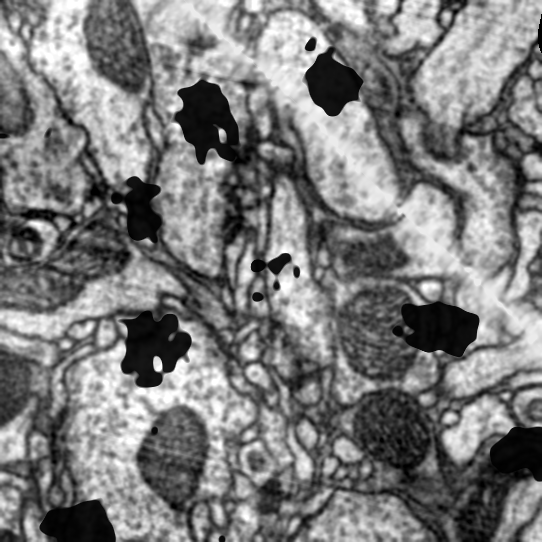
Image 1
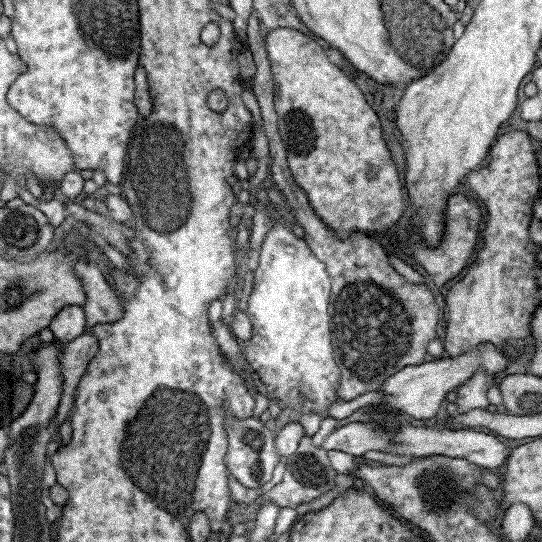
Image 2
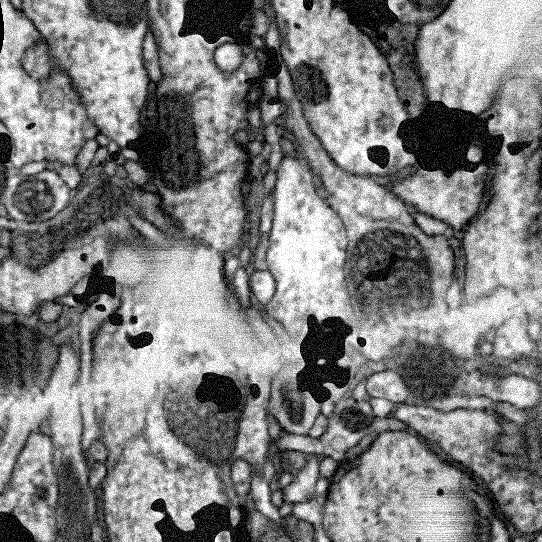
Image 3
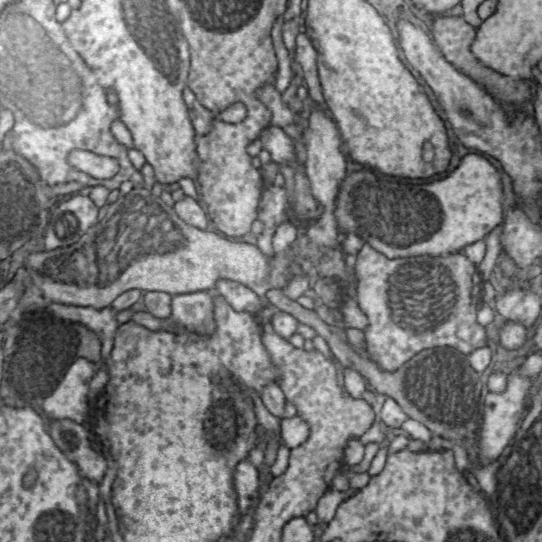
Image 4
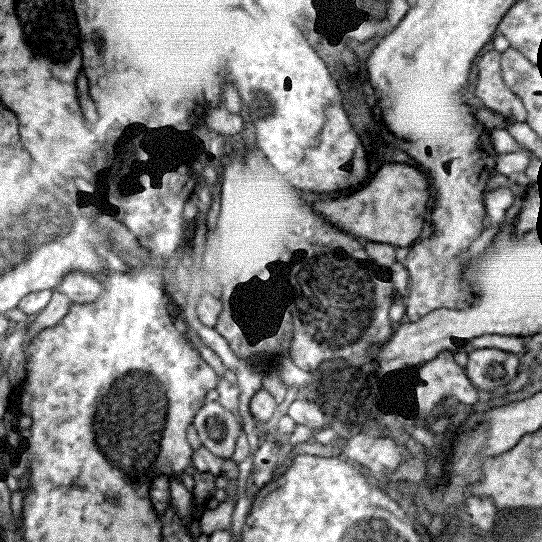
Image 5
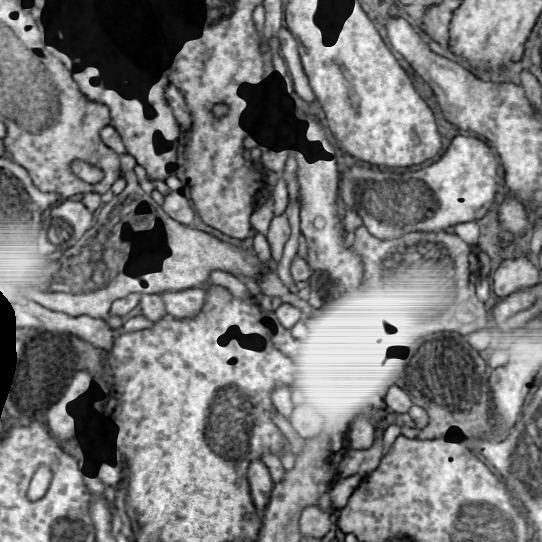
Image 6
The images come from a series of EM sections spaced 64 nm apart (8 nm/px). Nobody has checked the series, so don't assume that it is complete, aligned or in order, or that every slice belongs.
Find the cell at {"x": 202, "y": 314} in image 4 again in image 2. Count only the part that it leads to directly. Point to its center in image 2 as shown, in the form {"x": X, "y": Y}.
{"x": 103, "y": 306}

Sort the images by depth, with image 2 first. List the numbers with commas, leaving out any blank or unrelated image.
2, 3, 5, 1, 6, 4

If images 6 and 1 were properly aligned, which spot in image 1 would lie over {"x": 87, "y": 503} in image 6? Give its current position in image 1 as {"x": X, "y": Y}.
{"x": 25, "y": 521}

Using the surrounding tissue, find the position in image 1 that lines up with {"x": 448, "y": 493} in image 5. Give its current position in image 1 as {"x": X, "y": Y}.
{"x": 490, "y": 530}

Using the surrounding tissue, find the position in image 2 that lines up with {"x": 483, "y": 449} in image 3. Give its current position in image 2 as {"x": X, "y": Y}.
{"x": 440, "y": 506}

